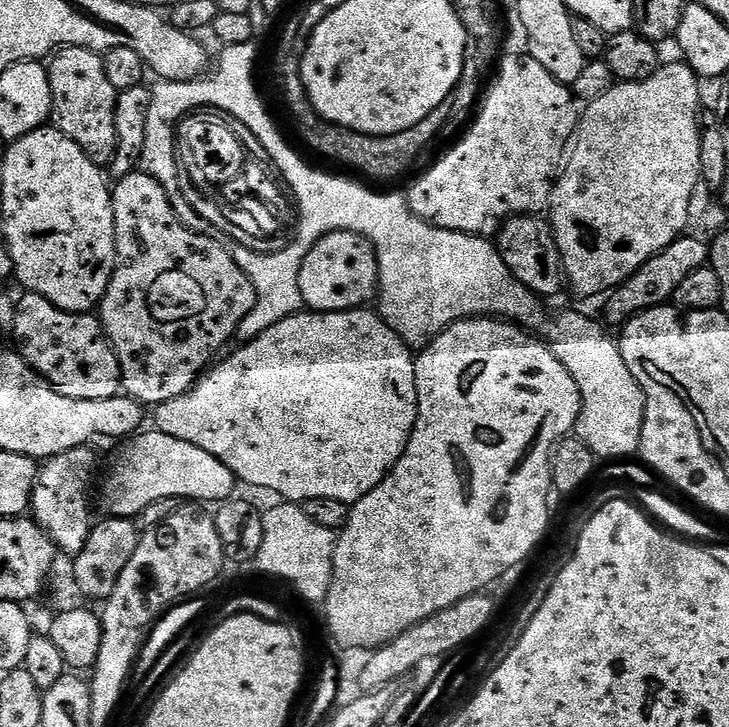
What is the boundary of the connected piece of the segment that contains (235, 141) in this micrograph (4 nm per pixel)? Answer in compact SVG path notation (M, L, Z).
M211 103L208 112L196 112L184 110L180 116L174 116L174 128L172 128L172 144L176 146L176 156L184 160L172 162L174 170L174 188L185 192L192 174L198 178L198 192L210 178L220 178L220 172L228 172L226 168L232 168L232 174L236 174L244 166L244 158L250 150L262 146L262 142L241 122L230 110L218 104Z

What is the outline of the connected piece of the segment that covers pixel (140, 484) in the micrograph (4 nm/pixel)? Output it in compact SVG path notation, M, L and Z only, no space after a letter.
M155 430L149 432L141 431L131 437L132 444L128 444L116 456L108 477L104 480L104 508L109 517L112 518L136 518L154 502L171 496L178 502L204 502L200 500L216 500L223 502L233 495L232 492L238 488L236 475L214 458L214 454L206 454L196 444L182 442L178 438L170 438L170 434L162 434Z

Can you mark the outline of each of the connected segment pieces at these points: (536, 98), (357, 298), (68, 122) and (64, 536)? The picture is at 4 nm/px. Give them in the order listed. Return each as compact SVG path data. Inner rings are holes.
M521 54L502 60L499 61L500 69L499 64L495 69L496 81L488 97L486 92L470 127L459 137L461 140L433 168L426 169L413 182L412 189L406 192L412 213L427 224L492 238L499 233L501 223L508 217L539 213L540 207L543 204L545 207L552 199L554 181L565 163L566 149L578 127L577 101L571 87L555 80L550 70L534 57Z
M328 232L306 254L298 274L304 308L313 312L349 312L373 299L380 279L376 250L357 232Z
M65 46L47 61L46 67L50 94L53 95L51 123L59 132L66 134L66 138L73 140L93 162L101 166L107 165L116 146L118 94L114 86L110 86L110 78L106 78L103 55L91 48Z
M88 446L71 448L48 457L39 465L36 484L32 487L31 515L57 546L62 546L63 551L71 554L82 550L94 527L92 508L88 505L88 487L92 484L96 456L90 449Z

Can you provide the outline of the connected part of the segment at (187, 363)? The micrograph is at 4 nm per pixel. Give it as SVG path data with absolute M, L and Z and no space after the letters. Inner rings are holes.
M133 170L128 176L119 177L115 183L112 209L116 265L112 267L112 276L98 305L98 319L118 358L123 391L140 401L141 405L155 406L192 391L192 385L213 359L211 356L228 339L233 339L242 318L246 318L256 305L256 291L238 262L234 262L218 241L187 228L176 217L166 190L162 190L150 174Z

